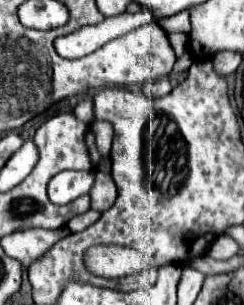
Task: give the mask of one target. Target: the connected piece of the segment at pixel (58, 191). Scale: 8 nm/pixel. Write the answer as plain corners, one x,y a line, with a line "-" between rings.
61,171
47,186
49,199
57,205
67,205
73,199
87,195
95,183
95,173
91,171

